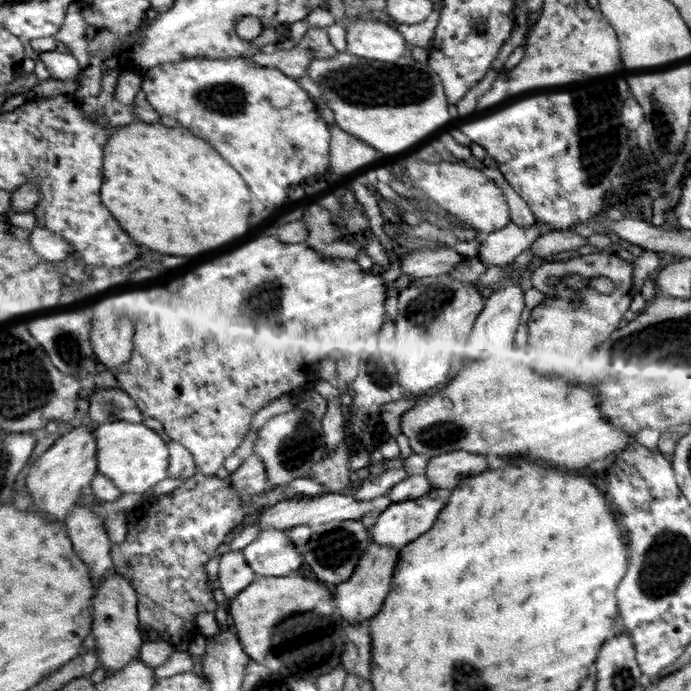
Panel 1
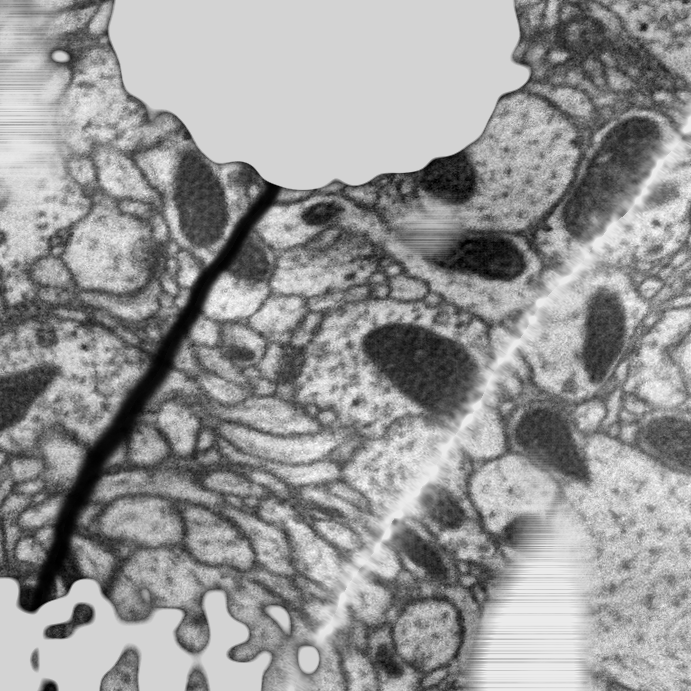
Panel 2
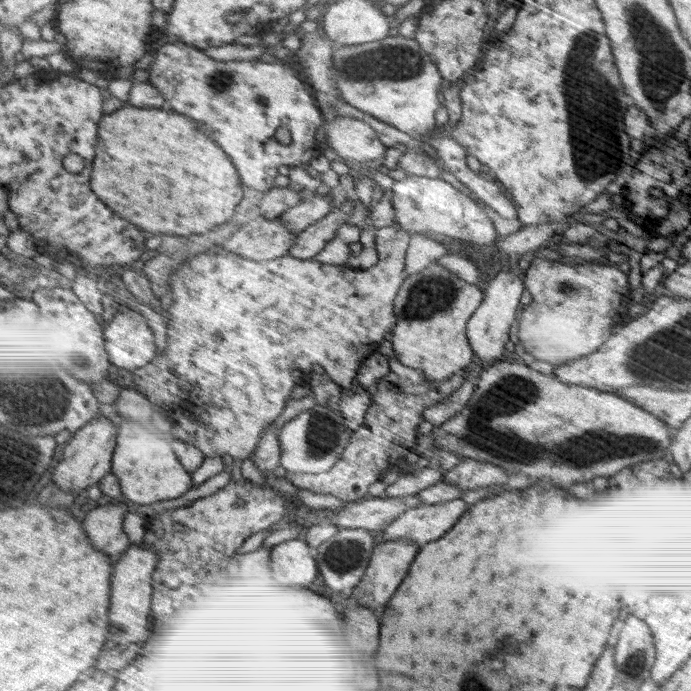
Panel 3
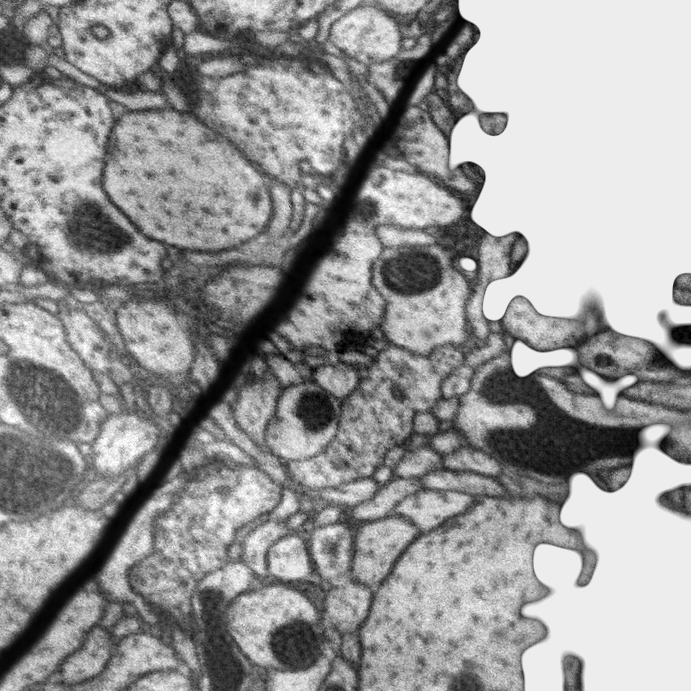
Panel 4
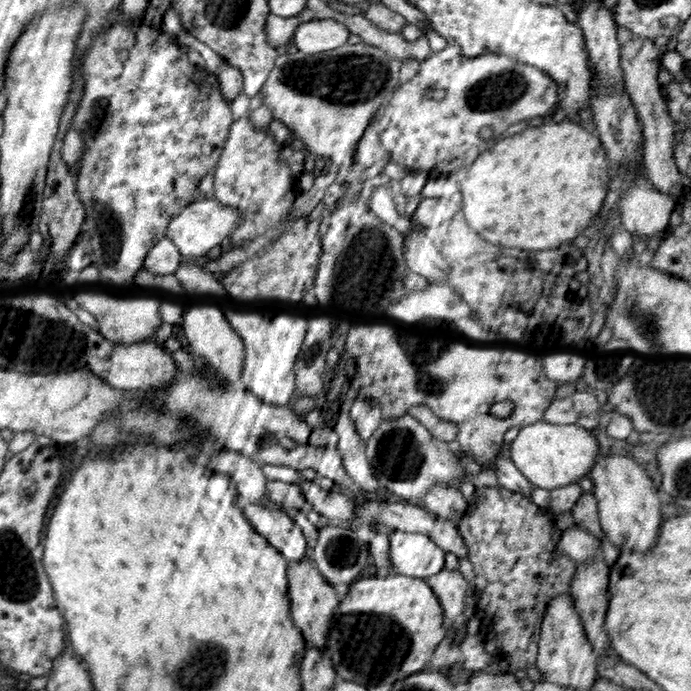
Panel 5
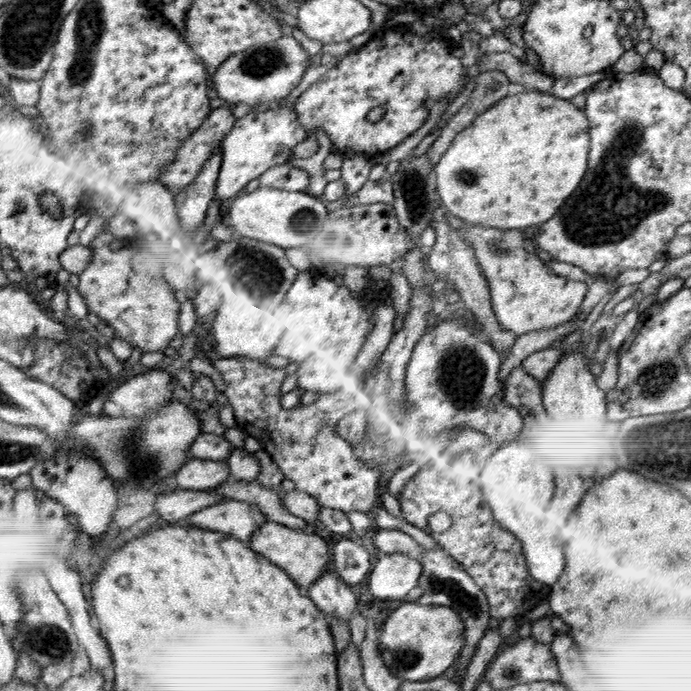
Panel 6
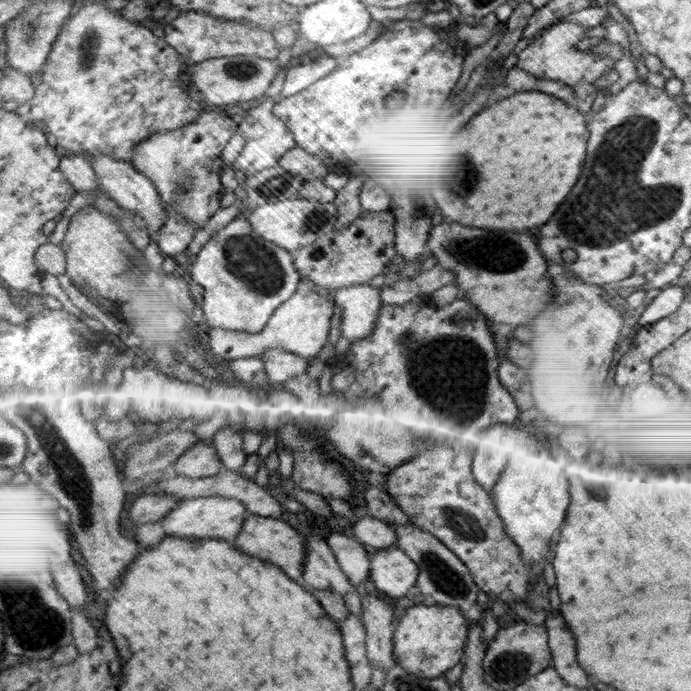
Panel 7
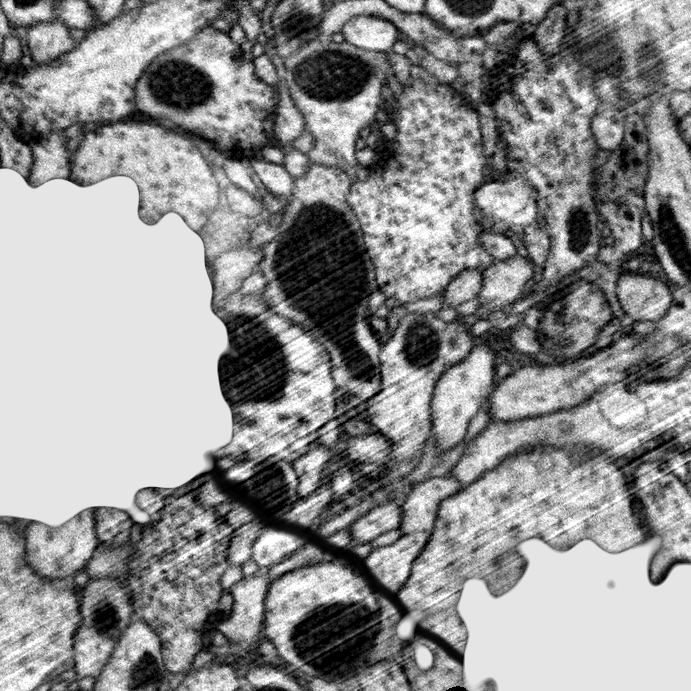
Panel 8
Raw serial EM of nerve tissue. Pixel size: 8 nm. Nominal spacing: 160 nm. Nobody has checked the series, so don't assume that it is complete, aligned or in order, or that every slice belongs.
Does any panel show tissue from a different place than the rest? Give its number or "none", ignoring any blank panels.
none

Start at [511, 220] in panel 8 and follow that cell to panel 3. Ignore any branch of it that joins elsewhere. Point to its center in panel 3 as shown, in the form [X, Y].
[426, 206]

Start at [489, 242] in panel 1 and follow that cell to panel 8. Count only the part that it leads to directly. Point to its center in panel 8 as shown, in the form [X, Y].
[466, 285]

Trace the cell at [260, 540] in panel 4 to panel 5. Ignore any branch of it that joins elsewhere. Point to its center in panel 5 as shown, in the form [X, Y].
[451, 587]

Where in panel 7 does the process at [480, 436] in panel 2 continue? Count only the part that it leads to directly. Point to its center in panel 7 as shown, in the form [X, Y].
[487, 466]

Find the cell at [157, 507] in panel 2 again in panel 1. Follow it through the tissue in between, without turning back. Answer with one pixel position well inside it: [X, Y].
[402, 522]

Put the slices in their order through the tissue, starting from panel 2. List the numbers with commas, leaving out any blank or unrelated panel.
2, 7, 6, 4, 3, 1, 5, 8

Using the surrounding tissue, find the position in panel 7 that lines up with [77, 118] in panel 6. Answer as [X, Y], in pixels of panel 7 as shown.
[76, 122]

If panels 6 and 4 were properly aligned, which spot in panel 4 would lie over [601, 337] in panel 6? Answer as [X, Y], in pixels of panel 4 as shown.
[100, 355]

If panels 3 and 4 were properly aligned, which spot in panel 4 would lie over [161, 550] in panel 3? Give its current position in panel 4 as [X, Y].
[140, 535]

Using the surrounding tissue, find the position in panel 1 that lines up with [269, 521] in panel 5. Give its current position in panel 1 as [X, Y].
[410, 520]

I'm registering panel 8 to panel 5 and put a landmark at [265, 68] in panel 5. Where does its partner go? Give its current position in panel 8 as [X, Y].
[422, 61]

